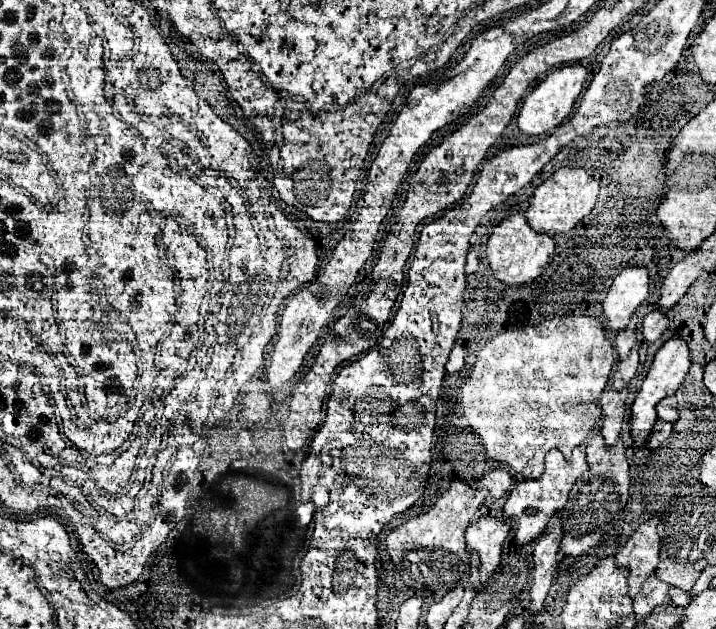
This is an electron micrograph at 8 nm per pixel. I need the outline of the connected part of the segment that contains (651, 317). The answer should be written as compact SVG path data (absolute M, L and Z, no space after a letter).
M654 310L650 314L644 316L644 322L642 322L642 336L646 342L654 342L662 336L662 332L666 330L668 326L668 318L660 312L660 310Z

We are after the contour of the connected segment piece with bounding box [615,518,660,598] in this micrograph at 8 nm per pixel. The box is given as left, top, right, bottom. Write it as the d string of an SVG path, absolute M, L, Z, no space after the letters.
M652 518L639 526L615 558L618 566L628 568L628 594L634 598L660 562L658 522Z

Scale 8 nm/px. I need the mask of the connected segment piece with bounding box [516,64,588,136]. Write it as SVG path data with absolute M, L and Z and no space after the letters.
M580 64L562 66L562 68L556 68L552 74L548 74L522 102L520 114L516 118L520 132L538 136L538 134L546 134L552 128L556 128L558 124L562 124L562 120L572 112L572 106L574 106L578 94L582 92L586 76L588 76L588 72Z

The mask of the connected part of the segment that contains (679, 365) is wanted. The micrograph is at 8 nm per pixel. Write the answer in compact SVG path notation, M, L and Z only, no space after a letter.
M672 336L670 340L666 340L666 342L658 348L658 352L654 354L652 366L650 366L650 370L648 370L644 382L642 382L642 388L638 390L636 400L634 400L634 404L632 404L632 418L634 418L634 420L632 420L630 428L632 428L632 436L634 436L634 444L636 444L636 446L644 446L646 438L650 436L650 430L652 430L654 422L658 420L658 418L656 418L656 410L654 410L656 404L658 404L662 398L672 396L672 394L680 388L680 384L684 382L684 376L688 374L688 368L690 368L690 350L688 350L688 344L686 344L684 338Z

